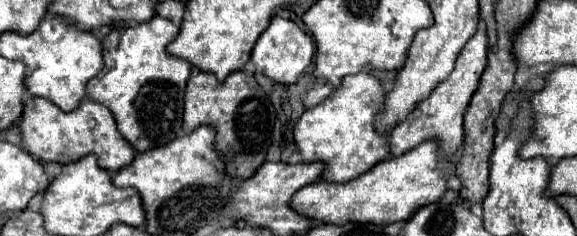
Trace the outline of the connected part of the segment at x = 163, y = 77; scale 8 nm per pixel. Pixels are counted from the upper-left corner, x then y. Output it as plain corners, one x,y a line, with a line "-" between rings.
153,18
129,28
113,28
103,40
103,70
87,82
87,98
105,104
115,116
123,138
137,150
147,152
183,134
183,92
191,66
167,54
167,44
179,34
179,26
167,18

